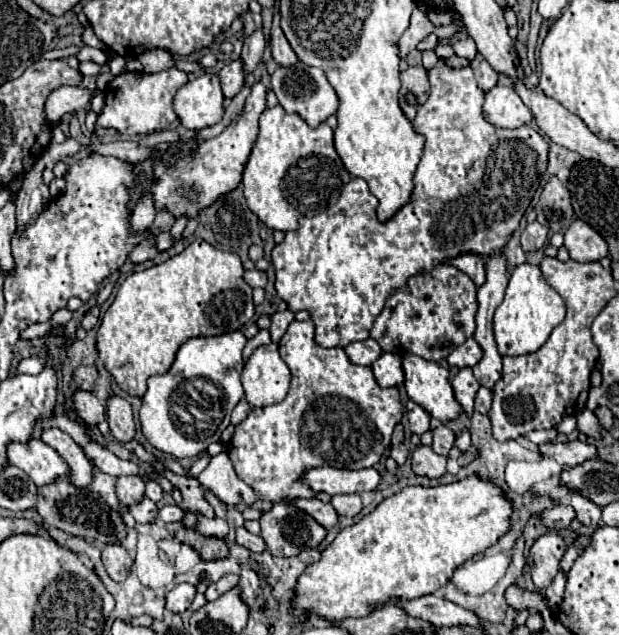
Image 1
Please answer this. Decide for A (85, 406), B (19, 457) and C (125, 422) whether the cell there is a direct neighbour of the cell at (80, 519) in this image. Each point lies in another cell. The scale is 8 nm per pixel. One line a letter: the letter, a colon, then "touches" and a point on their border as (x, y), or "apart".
A: apart
B: touches (51, 482)
C: apart

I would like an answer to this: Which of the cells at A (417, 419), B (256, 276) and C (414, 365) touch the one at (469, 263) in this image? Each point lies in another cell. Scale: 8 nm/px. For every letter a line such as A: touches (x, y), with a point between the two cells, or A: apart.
A: apart
B: apart
C: apart

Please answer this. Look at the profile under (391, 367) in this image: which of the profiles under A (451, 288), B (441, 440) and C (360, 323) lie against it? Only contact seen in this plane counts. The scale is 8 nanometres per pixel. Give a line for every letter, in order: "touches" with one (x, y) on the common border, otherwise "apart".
A: touches (393, 352)
B: apart
C: apart

